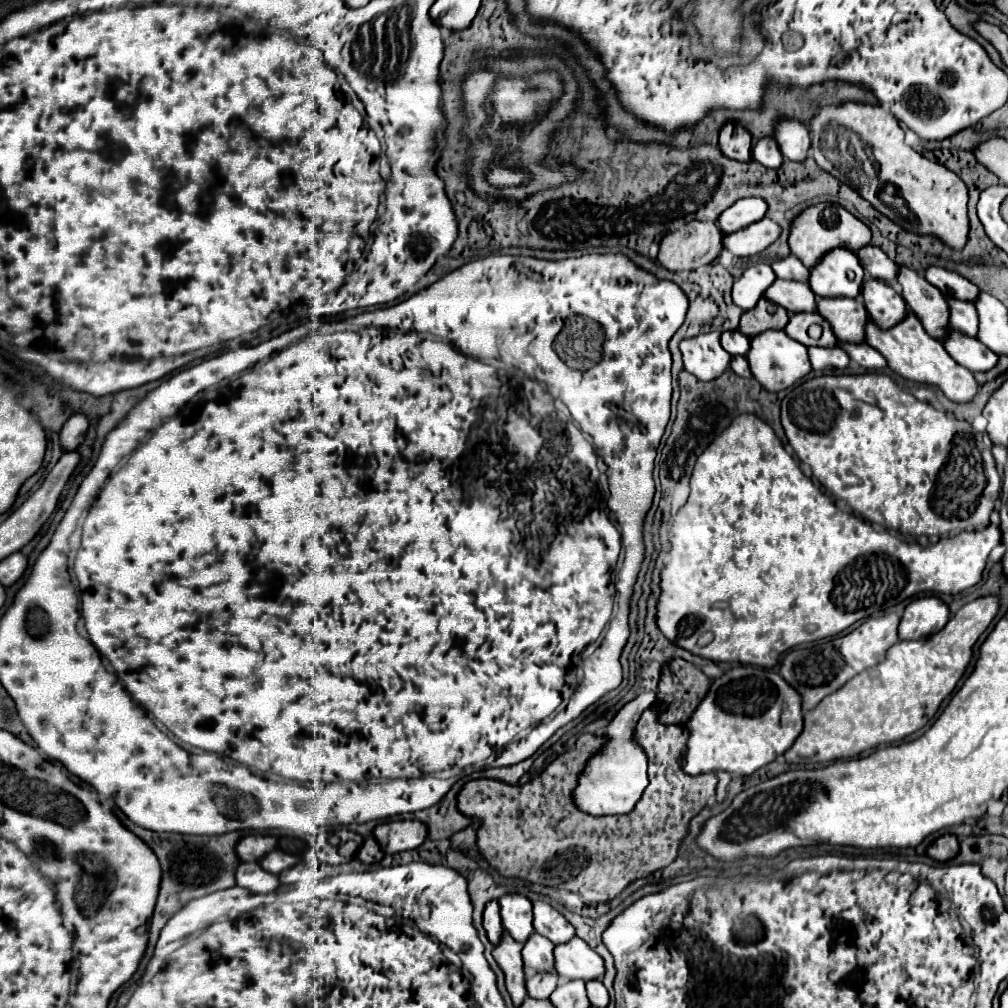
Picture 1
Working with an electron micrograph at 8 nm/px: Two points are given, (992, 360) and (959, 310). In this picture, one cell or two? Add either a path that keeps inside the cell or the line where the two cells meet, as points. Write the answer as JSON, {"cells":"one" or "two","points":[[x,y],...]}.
{"cells":"two","points":[[950,329],[955,330],[956,332],[960,332],[960,334],[968,335],[972,338],[978,339]]}

